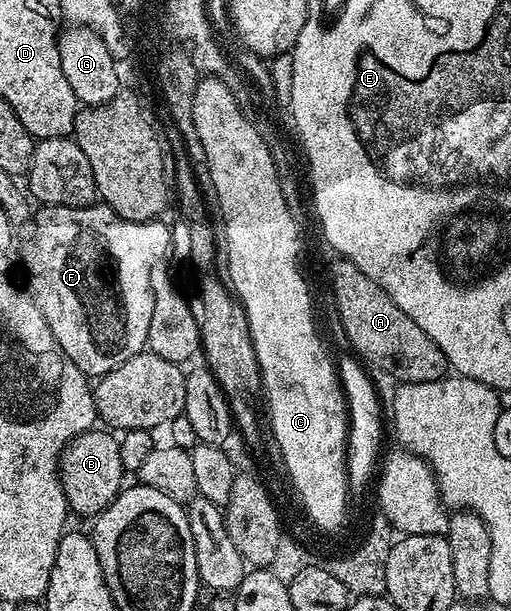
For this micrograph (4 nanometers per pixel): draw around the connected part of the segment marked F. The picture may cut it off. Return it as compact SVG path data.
M95 204L92 206L48 206L43 205L41 209L33 215L32 229L34 228L34 239L30 242L30 247L26 250L26 274L30 277L30 286L28 285L29 293L32 295L34 303L40 308L40 312L44 316L44 320L48 320L48 328L52 328L52 336L56 336L56 344L60 344L60 348L70 359L79 366L84 373L88 376L101 376L106 373L112 372L118 365L124 364L132 356L136 356L137 353L145 351L147 349L146 337L148 336L148 328L152 324L152 308L154 307L154 293L152 292L152 280L156 273L156 267L158 261L161 260L165 254L169 255L172 250L172 230L169 225L165 226L165 221L155 220L153 222L133 222L132 220L124 220L117 212L111 208L111 206L105 204Z

